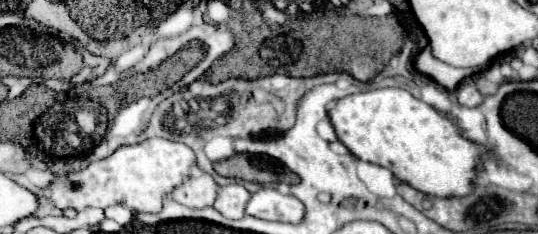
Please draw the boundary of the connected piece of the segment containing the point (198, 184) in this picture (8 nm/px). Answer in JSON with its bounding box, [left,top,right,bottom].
[172,175,218,209]

